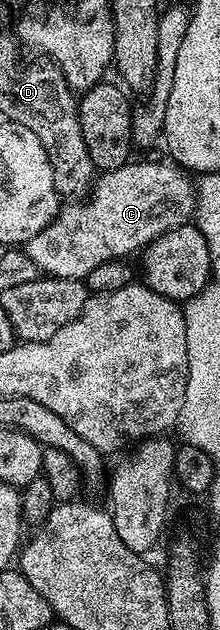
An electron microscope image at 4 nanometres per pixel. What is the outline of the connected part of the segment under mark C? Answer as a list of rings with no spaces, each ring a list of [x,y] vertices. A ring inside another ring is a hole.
[[[145,160],[142,164],[130,162],[102,171],[96,177],[88,197],[80,202],[66,203],[69,205],[66,208],[64,205],[57,217],[46,228],[39,230],[39,234],[35,234],[35,238],[31,238],[23,250],[45,276],[84,280],[91,274],[91,270],[95,270],[95,266],[108,260],[129,258],[133,251],[136,253],[144,249],[155,238],[167,234],[167,230],[190,223],[195,216],[197,197],[194,181],[189,181],[188,178],[190,179],[178,165],[172,162],[156,164],[153,160]]]

